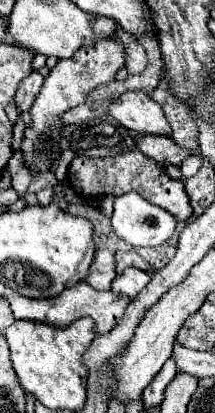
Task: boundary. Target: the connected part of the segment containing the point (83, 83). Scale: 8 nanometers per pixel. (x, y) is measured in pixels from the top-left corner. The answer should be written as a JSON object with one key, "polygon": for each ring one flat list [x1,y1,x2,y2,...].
{"polygon":[[119,37,101,39,95,45,81,47,73,57,57,61,57,65,45,77,45,83,43,83,37,99,33,101,33,107,29,109,31,123,25,129,23,143,19,149,27,169,31,169,33,173,43,173,53,167,53,163,61,157,61,147,57,143,61,139,61,129,63,129,61,115,65,111,81,105,95,87,113,81,115,73,123,67,123,63,125,63,125,47]]}

